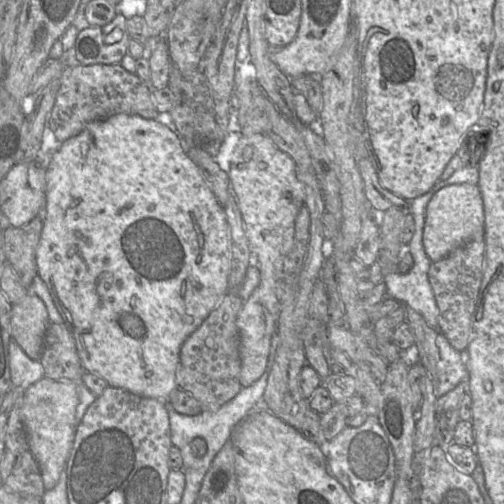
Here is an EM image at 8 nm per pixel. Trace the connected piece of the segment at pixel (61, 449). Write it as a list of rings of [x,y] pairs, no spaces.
[[[42,377],[24,391],[21,419],[46,490],[51,490],[57,485],[61,472],[66,469],[78,427],[76,426],[78,404],[77,384],[70,381]]]

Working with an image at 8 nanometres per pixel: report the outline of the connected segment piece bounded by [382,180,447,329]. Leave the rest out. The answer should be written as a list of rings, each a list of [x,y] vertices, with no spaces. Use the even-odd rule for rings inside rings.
[[[438,181],[433,187],[432,190],[426,194],[419,196],[411,201],[409,201],[408,210],[414,221],[414,232],[413,236],[408,242],[407,250],[411,253],[413,258],[413,265],[411,269],[405,273],[398,273],[396,270],[386,271],[383,276],[383,283],[386,285],[385,297],[391,297],[398,301],[399,303],[406,305],[416,312],[418,312],[423,319],[426,321],[427,325],[431,328],[436,329],[438,326],[438,307],[434,298],[434,294],[430,283],[428,281],[428,271],[431,265],[431,261],[427,257],[424,247],[423,247],[423,228],[425,223],[425,212],[426,207],[431,199],[432,195],[437,192],[440,188],[446,186],[446,181]]]

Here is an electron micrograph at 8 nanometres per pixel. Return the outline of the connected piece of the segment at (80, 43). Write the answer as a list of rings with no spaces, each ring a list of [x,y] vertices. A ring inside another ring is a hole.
[[[117,14],[104,26],[88,26],[77,34],[75,60],[81,65],[117,64],[128,51],[127,18]]]

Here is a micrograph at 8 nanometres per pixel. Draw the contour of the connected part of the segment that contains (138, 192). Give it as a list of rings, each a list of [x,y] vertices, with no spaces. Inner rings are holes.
[[[124,113],[91,122],[78,135],[61,142],[59,148],[51,155],[46,168],[45,194],[43,228],[35,253],[37,276],[46,284],[64,324],[73,335],[84,370],[99,375],[108,387],[121,388],[167,404],[170,393],[180,389],[176,383],[176,369],[182,343],[226,294],[229,248],[227,220],[222,205],[193,160],[184,152],[179,137],[166,121],[166,116],[146,119],[137,114]]]

